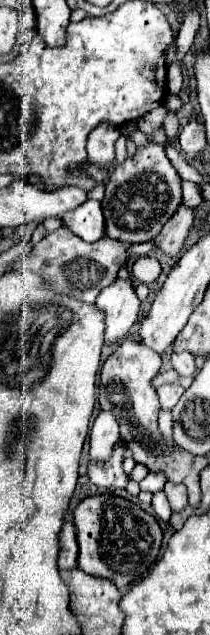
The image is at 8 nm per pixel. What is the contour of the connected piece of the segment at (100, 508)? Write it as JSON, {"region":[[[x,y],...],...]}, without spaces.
{"region":[[[101,494],[81,500],[75,508],[75,528],[79,542],[79,568],[85,574],[113,580],[119,588],[145,576],[157,562],[161,548],[161,528],[157,520],[125,498]]]}

